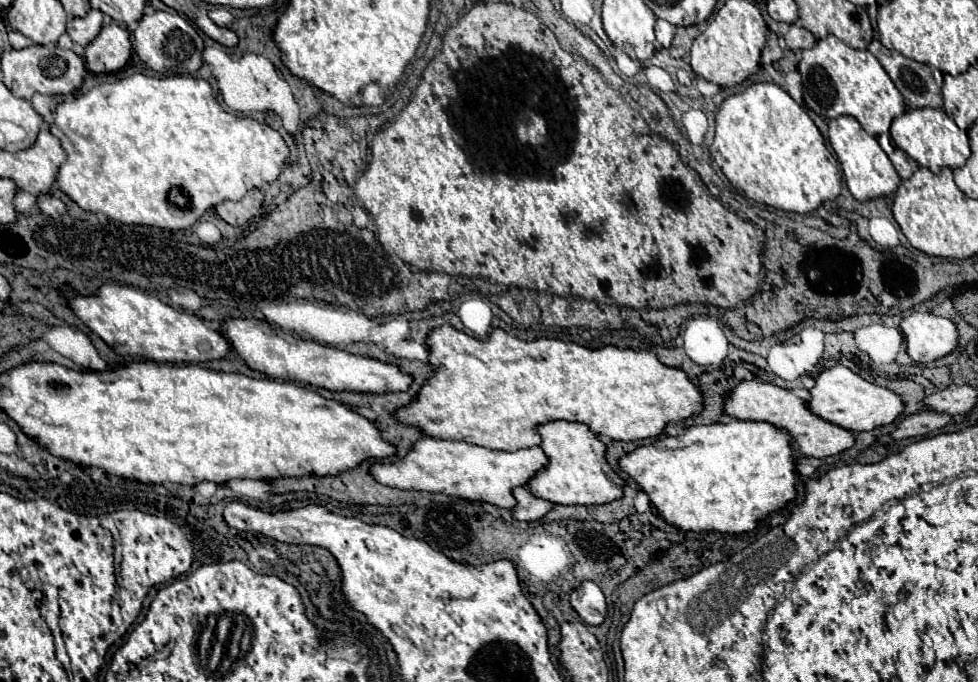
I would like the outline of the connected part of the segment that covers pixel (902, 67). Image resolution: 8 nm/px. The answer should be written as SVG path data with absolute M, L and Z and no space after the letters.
M874 39L868 45L868 51L886 69L886 73L894 81L896 89L904 95L906 105L910 109L920 109L920 107L940 109L942 107L942 89L936 83L932 69L928 65L908 59L898 51L886 49L878 39Z

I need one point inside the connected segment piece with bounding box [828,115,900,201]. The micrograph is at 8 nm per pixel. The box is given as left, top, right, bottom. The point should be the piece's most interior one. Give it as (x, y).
(868, 171)

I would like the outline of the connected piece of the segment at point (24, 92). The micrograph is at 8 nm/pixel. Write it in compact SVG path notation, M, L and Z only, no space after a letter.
M32 45L26 49L8 49L2 53L2 75L4 85L22 99L32 99L32 95L38 91L42 95L68 95L76 91L86 75L84 61L74 53L60 47L44 47L44 45Z

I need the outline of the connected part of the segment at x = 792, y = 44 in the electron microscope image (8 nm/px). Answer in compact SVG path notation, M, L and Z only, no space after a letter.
M792 23L790 31L786 33L784 39L786 39L788 49L792 49L792 51L796 51L796 49L810 49L816 43L814 35L808 29L804 29L800 23Z

